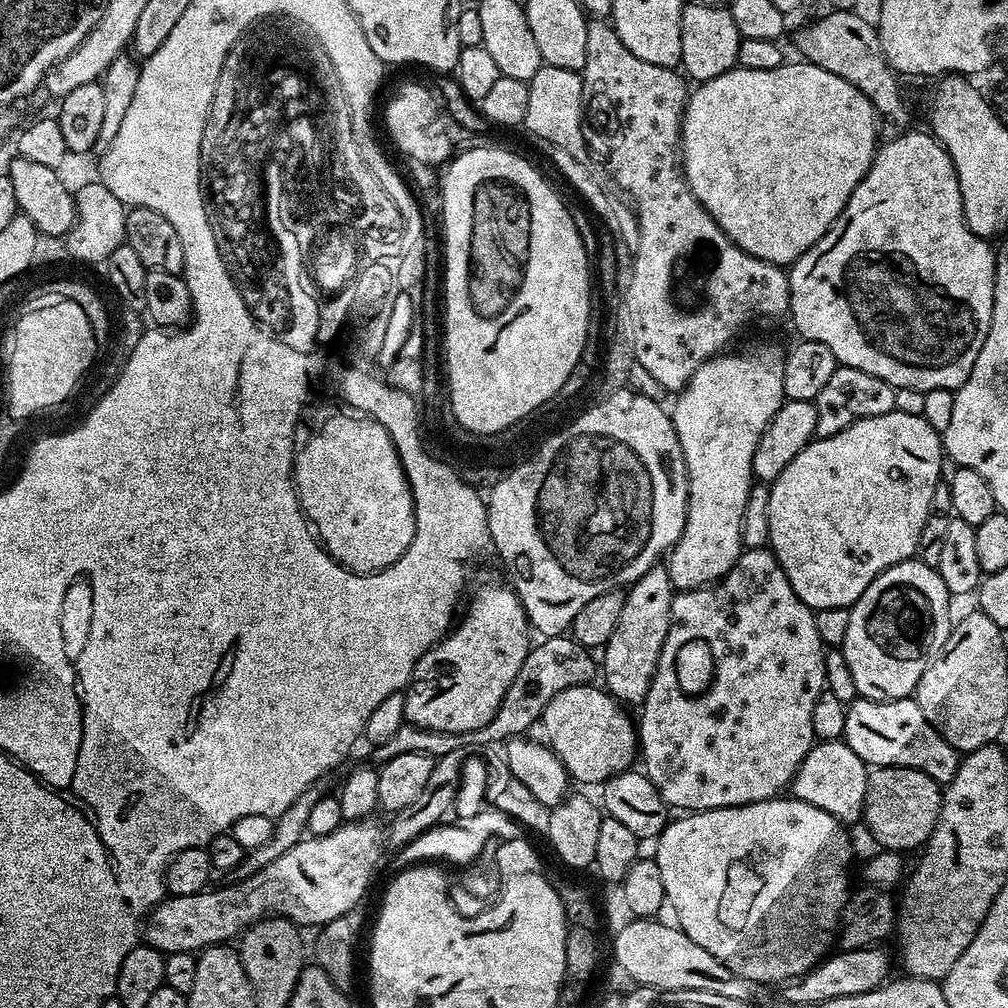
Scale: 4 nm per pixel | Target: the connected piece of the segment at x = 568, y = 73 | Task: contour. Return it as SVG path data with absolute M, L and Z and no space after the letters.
M544 64L538 70L538 74L534 74L534 78L528 81L528 89L530 90L530 102L526 106L523 127L529 128L538 139L545 140L548 146L558 150L566 150L566 154L570 154L570 158L574 158L580 164L587 165L589 161L588 144L584 141L586 125L584 123L585 88L583 75L574 70L562 70L558 66Z

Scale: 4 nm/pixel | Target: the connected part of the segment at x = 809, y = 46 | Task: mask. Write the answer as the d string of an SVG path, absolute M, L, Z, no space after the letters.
M828 10L825 16L817 18L813 24L796 32L796 48L809 64L822 66L838 78L846 78L858 90L870 98L881 117L904 124L908 120L908 104L900 93L901 77L889 66L879 44L877 25L870 19L863 20L856 10Z

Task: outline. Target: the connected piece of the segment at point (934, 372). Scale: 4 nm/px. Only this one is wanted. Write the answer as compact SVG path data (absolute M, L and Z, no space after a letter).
M927 130L921 132L904 132L893 140L879 145L876 157L868 173L858 182L854 194L850 194L850 202L838 214L838 218L826 230L826 234L806 254L799 256L787 269L790 286L790 302L788 312L792 316L792 324L796 327L800 340L822 342L830 354L834 354L837 365L866 370L866 374L874 374L874 378L882 378L891 388L909 388L919 392L958 389L964 385L970 370L974 370L974 358L978 358L978 350L982 350L982 342L986 342L986 334L990 330L992 311L994 310L994 286L996 285L996 253L993 245L985 237L975 236L964 217L964 203L960 193L958 174L954 170L954 162L950 154L942 147L936 137Z

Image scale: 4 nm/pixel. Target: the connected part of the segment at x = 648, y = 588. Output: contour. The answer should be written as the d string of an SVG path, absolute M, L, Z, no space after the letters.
M657 562L642 578L638 578L627 589L622 614L614 634L610 634L608 643L602 649L602 680L624 704L643 705L650 690L652 675L656 672L666 634L670 630L670 606L674 589L667 567Z

